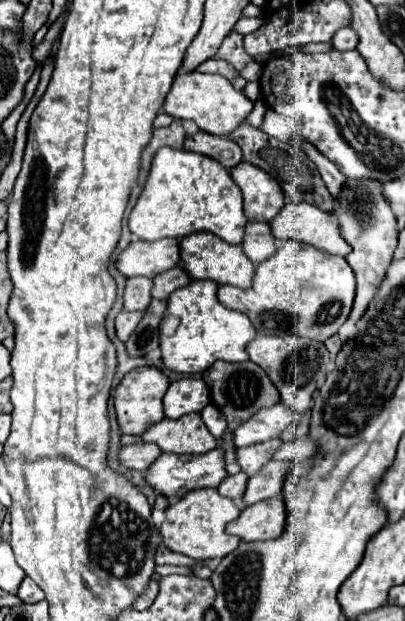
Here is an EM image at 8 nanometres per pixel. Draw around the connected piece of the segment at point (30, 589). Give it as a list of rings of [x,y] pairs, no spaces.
[[[25,577],[21,581],[17,595],[19,595],[19,599],[23,603],[37,603],[37,601],[43,601],[45,599],[45,593],[39,589],[39,585],[31,577]]]

